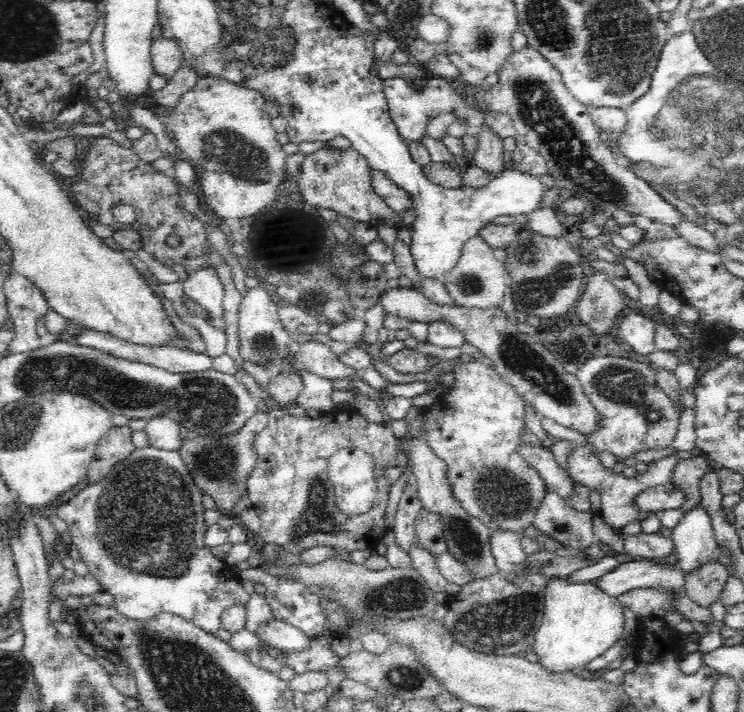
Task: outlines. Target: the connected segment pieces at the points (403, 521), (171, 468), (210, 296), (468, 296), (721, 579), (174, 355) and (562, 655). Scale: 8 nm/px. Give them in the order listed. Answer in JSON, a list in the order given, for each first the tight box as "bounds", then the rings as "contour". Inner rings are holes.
[{"bounds":[392,478,422,552],"contour":[[[410,478],[408,482],[404,484],[404,492],[401,494],[392,528],[395,534],[395,540],[404,552],[407,552],[407,548],[413,543],[413,540],[417,538],[415,522],[422,507],[416,480]]]},{"bounds":[56,447,250,634],"contour":[[[138,447],[131,455],[119,460],[108,474],[88,483],[70,500],[56,506],[56,516],[65,520],[68,531],[89,569],[114,598],[118,612],[133,620],[148,620],[158,612],[170,612],[192,620],[196,627],[217,634],[221,616],[233,604],[245,604],[250,594],[242,585],[238,571],[210,551],[204,543],[206,520],[202,506],[204,489],[196,484],[188,465],[178,451],[158,447]]]},{"bounds":[183,263,226,330],"contour":[[[206,263],[202,270],[189,274],[183,281],[183,291],[205,310],[208,324],[218,330],[226,330],[224,321],[224,286],[219,280],[217,271]]]},{"bounds":[441,234,509,310],"contour":[[[479,234],[464,241],[460,256],[453,268],[441,276],[441,282],[452,298],[453,304],[457,304],[459,307],[479,308],[480,310],[488,310],[488,308],[501,310],[500,306],[502,306],[502,300],[506,294],[506,288],[509,286],[508,279],[503,264],[495,259],[493,249]]]},{"bounds":[685,559,728,608],"contour":[[[720,559],[707,560],[685,574],[685,593],[699,605],[709,608],[719,600],[728,577],[728,568]]]},{"bounds":[76,329,214,374],"contour":[[[87,329],[84,330],[84,332],[80,332],[80,334],[76,336],[76,339],[78,339],[79,344],[84,344],[87,347],[92,347],[101,350],[102,352],[107,352],[108,354],[112,354],[112,356],[123,358],[124,360],[130,360],[132,362],[150,364],[150,366],[155,366],[156,368],[161,368],[176,374],[214,370],[214,362],[212,362],[212,357],[210,357],[206,352],[196,354],[196,352],[190,352],[188,349],[179,349],[170,345],[146,345],[134,343],[112,336],[110,333],[103,333],[92,329]]]},{"bounds":[531,576,624,672],"contour":[[[549,576],[544,589],[544,607],[543,620],[536,631],[531,651],[538,655],[538,662],[549,672],[568,672],[574,668],[584,668],[590,660],[609,650],[624,632],[623,605],[617,596],[602,591],[596,582],[574,581],[570,576]]]}]

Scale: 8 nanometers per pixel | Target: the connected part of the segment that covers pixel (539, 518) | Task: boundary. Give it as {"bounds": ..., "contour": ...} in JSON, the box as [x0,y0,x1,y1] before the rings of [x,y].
{"bounds":[532,486,596,551],"contour":[[[546,486],[532,525],[561,544],[583,551],[596,543],[592,516],[592,511],[576,510],[568,499]]]}

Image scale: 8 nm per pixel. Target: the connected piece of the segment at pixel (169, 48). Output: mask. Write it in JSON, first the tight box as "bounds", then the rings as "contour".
{"bounds":[151,37,183,80],"contour":[[[160,37],[152,41],[151,63],[153,72],[168,80],[183,61],[182,49],[178,41],[170,37]]]}

